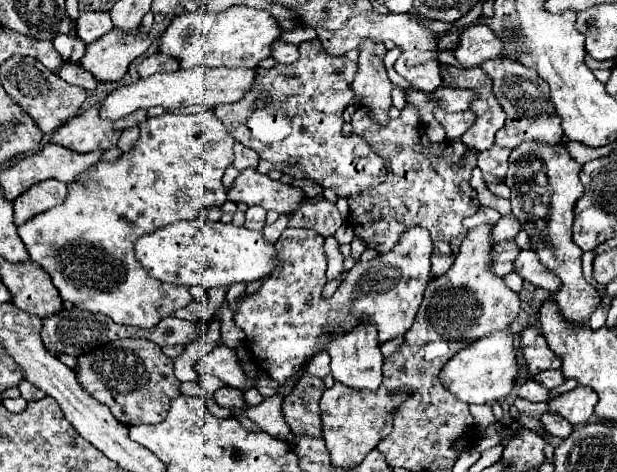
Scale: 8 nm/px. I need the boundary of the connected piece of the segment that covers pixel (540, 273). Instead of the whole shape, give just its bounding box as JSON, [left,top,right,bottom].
[514,250,560,290]

